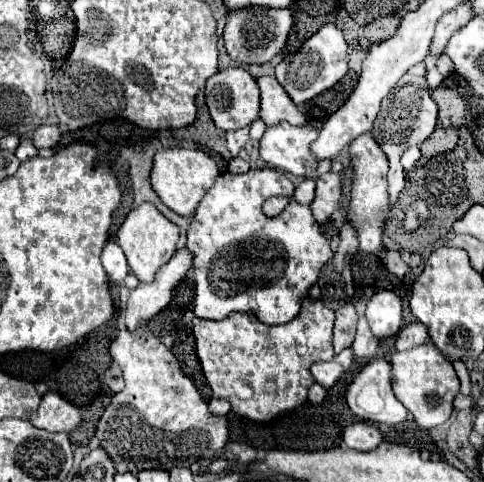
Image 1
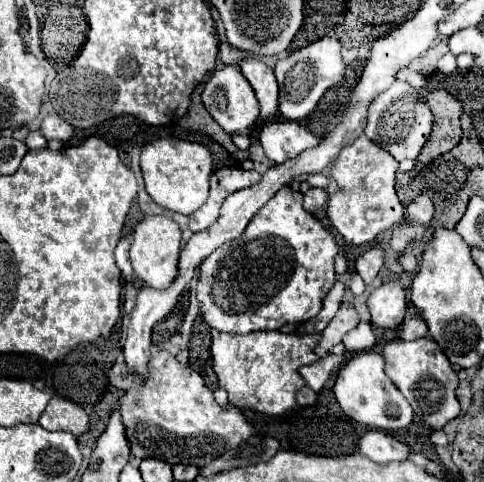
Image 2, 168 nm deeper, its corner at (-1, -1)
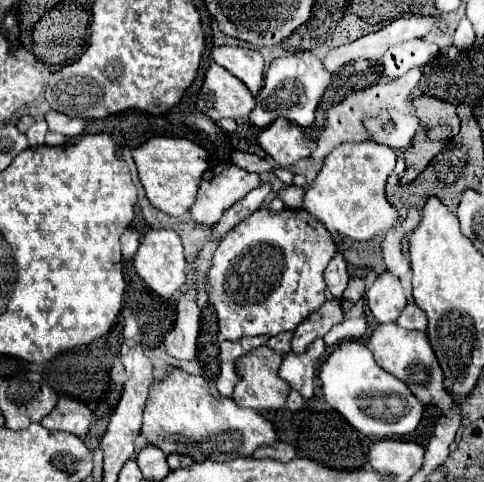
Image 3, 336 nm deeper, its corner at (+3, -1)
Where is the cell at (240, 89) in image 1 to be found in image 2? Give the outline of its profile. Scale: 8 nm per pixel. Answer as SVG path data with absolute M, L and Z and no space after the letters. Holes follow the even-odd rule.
M223 65L219 67L213 77L205 83L203 89L203 105L205 109L211 113L211 117L229 133L241 133L245 131L249 125L253 125L259 117L259 101L255 99L255 91L253 87L247 83L247 79L243 77L243 73L239 71L239 67L233 65Z

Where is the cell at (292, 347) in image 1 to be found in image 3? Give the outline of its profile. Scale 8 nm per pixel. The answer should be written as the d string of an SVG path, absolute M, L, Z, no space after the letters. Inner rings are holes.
M267 345L247 353L247 357L241 357L237 361L237 371L241 375L241 381L237 383L237 387L233 391L233 401L239 407L251 407L257 411L281 409L287 401L287 395L289 395L289 385L277 375L281 361L283 361L283 355L279 355L277 351L271 351Z

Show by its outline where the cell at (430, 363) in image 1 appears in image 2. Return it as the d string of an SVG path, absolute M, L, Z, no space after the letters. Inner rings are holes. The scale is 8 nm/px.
M421 337L415 341L403 341L403 339L387 341L383 347L383 357L385 357L387 377L409 401L417 419L421 419L425 425L433 429L443 429L445 423L449 423L459 415L459 401L455 397L459 377L433 339Z

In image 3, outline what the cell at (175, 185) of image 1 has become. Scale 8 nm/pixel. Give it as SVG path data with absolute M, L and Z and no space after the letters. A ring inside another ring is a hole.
M153 137L133 149L133 161L137 165L137 171L147 199L163 213L167 215L183 215L191 209L195 203L199 181L203 173L209 169L209 153L195 141L183 137Z

